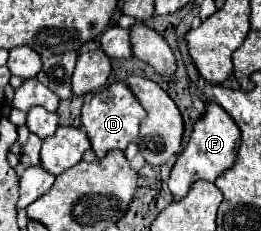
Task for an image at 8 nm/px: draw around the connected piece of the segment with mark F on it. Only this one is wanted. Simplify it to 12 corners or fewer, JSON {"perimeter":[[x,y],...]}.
{"perimeter":[[209,102],[179,154],[169,190],[181,200],[239,154],[241,130]]}

